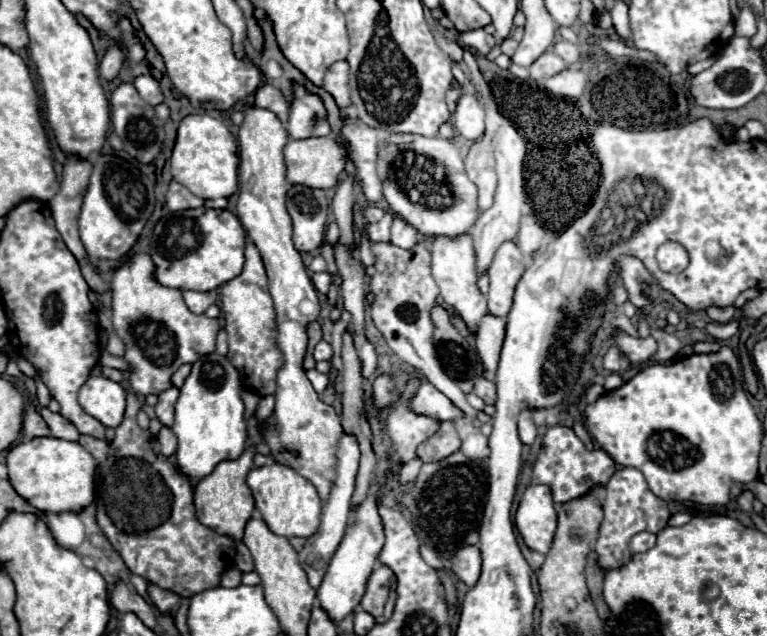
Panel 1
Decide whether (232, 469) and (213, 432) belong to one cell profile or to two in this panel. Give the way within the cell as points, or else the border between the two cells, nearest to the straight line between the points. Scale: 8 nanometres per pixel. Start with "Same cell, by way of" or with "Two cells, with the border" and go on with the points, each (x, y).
Two cells, with the border (194, 484), (207, 478), (220, 462), (240, 458), (249, 445)

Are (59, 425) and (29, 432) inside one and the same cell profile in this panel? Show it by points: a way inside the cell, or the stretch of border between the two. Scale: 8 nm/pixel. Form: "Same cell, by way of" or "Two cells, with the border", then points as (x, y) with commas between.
Two cells, with the border (38, 407), (41, 417), (44, 418), (44, 422), (48, 424), (48, 428), (51, 430), (51, 435)

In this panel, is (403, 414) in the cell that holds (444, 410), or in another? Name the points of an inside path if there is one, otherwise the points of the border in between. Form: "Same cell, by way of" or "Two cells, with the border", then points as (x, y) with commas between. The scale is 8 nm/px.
Two cells, with the border (423, 380), (423, 384), (418, 388), (416, 395), (410, 402), (410, 408), (414, 412), (436, 418), (441, 423)

